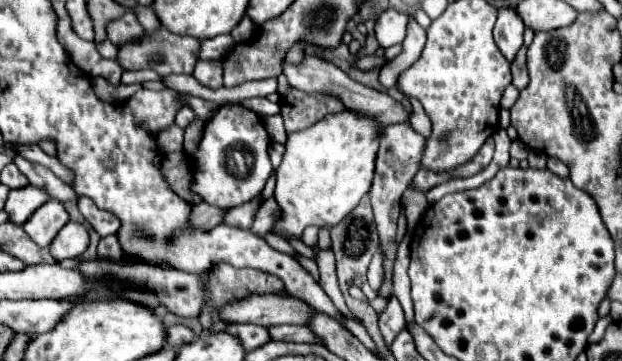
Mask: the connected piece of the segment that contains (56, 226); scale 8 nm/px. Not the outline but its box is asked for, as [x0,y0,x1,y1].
[23,201,69,247]

